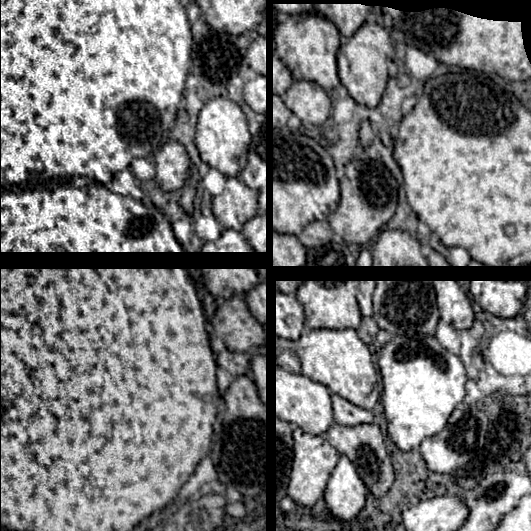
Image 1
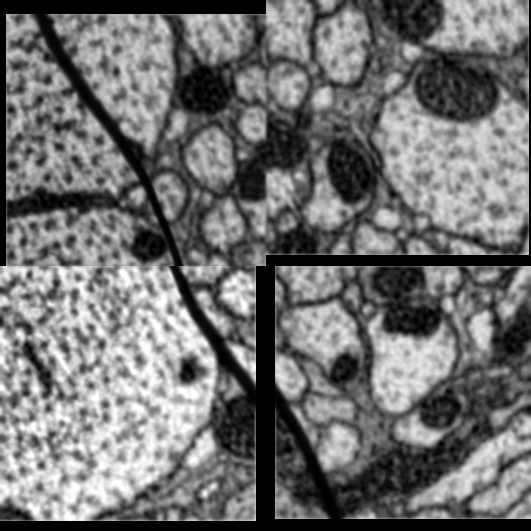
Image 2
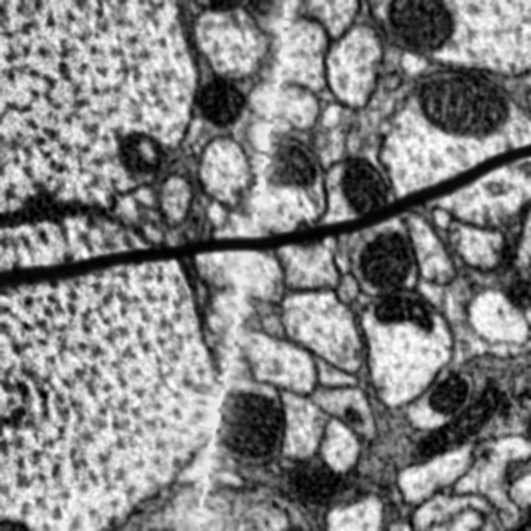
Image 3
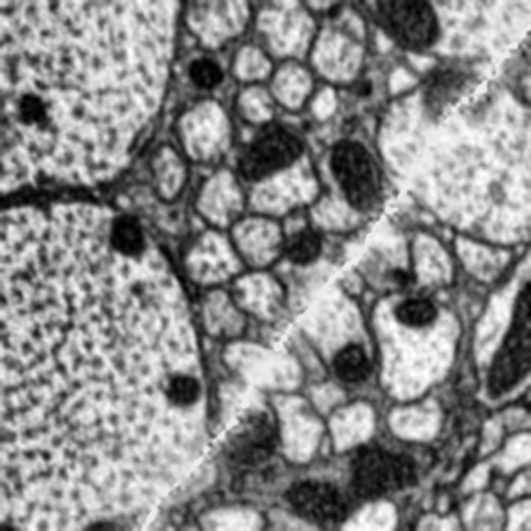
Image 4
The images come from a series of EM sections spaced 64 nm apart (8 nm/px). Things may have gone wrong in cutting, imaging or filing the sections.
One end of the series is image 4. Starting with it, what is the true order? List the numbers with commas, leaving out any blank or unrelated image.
4, 2, 3, 1

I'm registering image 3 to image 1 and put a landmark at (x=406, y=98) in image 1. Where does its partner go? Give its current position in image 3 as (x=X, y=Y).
(x=396, y=99)

